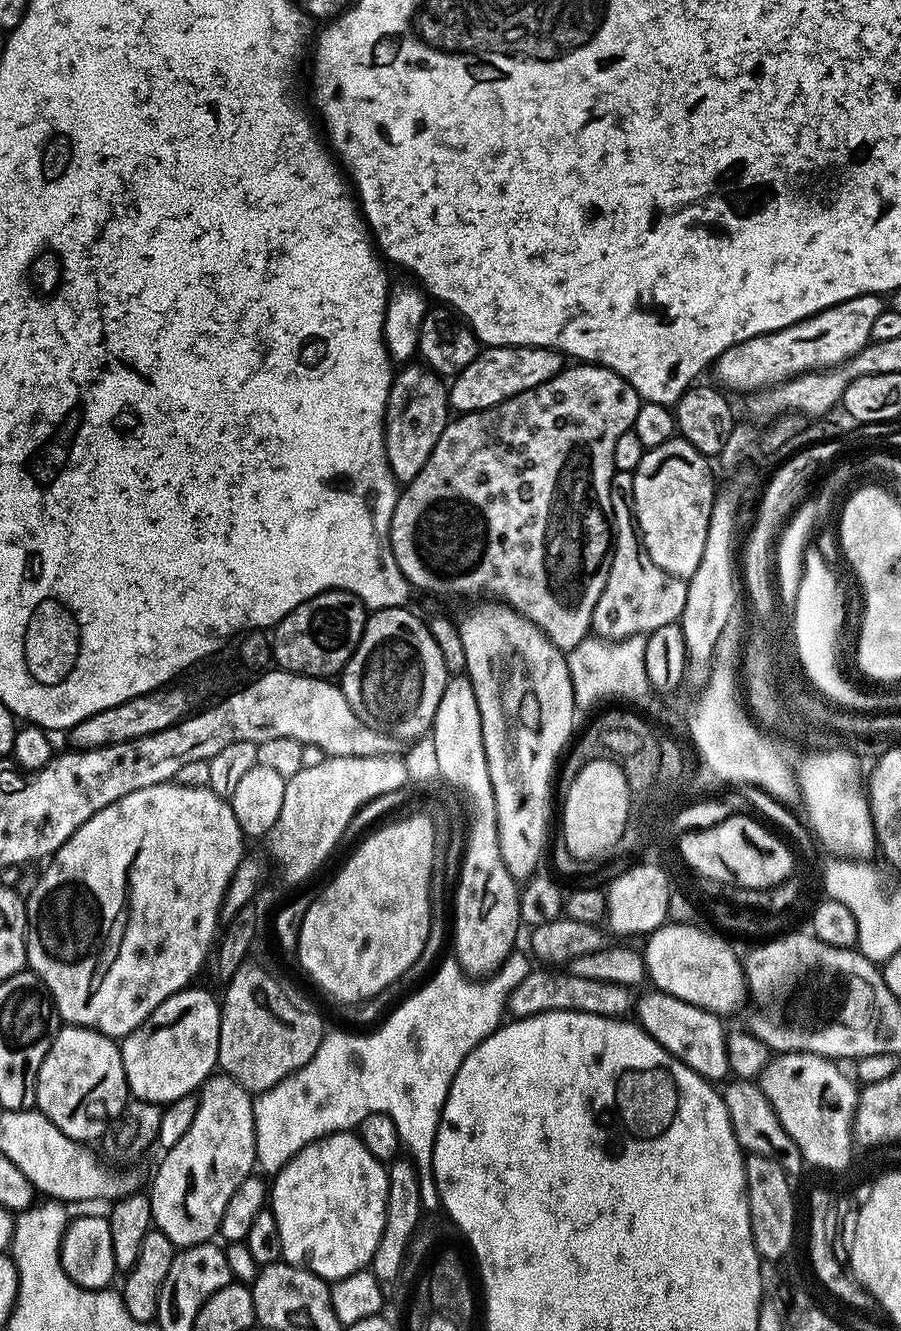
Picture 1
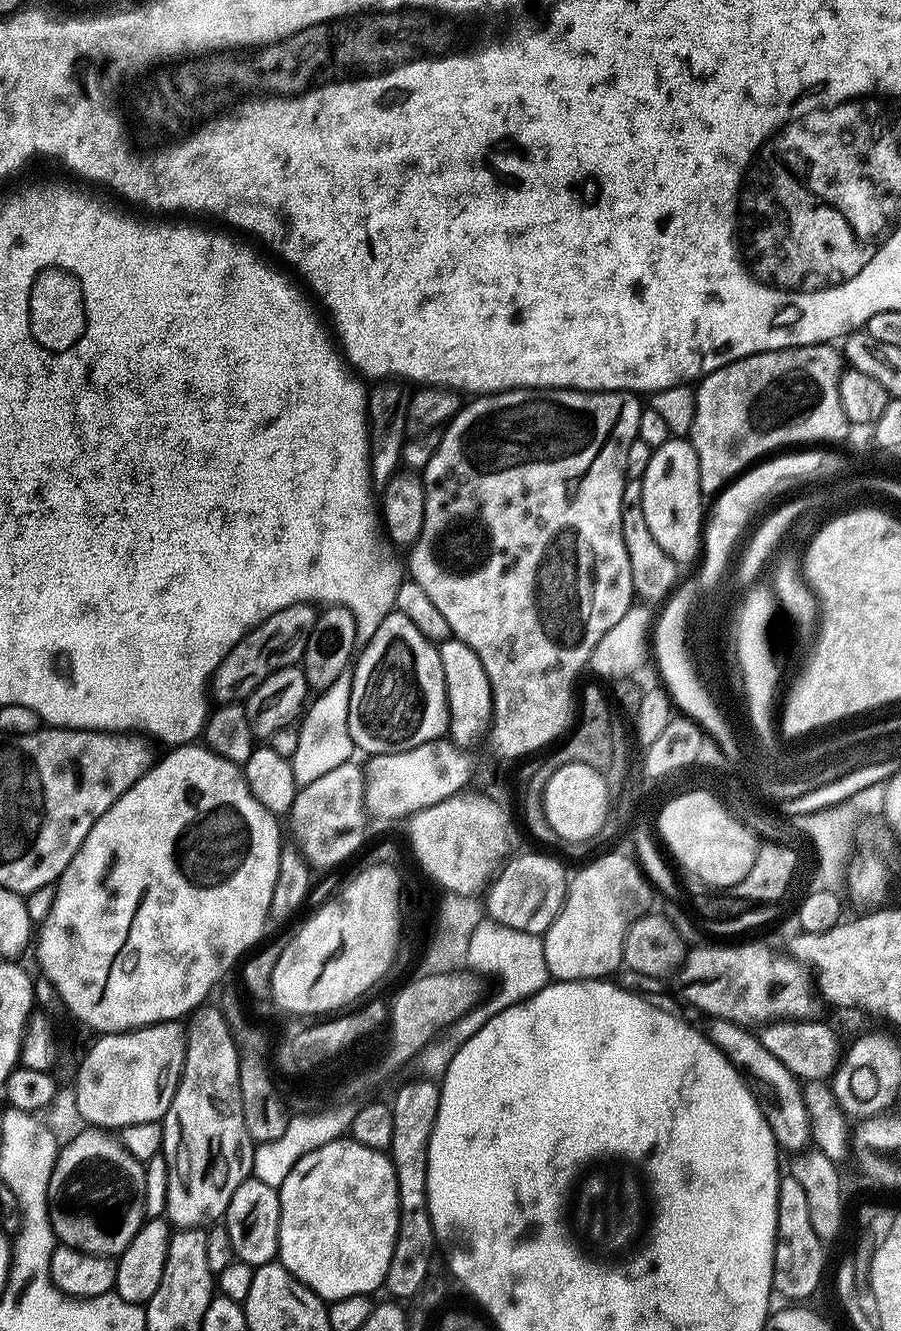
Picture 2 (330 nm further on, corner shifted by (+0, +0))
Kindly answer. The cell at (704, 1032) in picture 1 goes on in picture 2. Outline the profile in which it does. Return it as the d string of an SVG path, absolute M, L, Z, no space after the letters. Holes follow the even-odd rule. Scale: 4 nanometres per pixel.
M715 1018L707 1021L708 1030L706 1037L717 1050L724 1055L745 1077L757 1080L764 1084L766 1091L772 1095L772 1104L766 1108L766 1119L768 1125L772 1127L772 1135L776 1137L776 1143L781 1149L788 1149L789 1152L796 1152L805 1147L804 1143L809 1143L812 1134L812 1121L808 1119L808 1111L804 1105L804 1095L801 1083L797 1077L792 1075L770 1050L766 1050L764 1043L760 1041L759 1035L755 1031L749 1030L743 1024L735 1024L729 1020L718 1020Z

